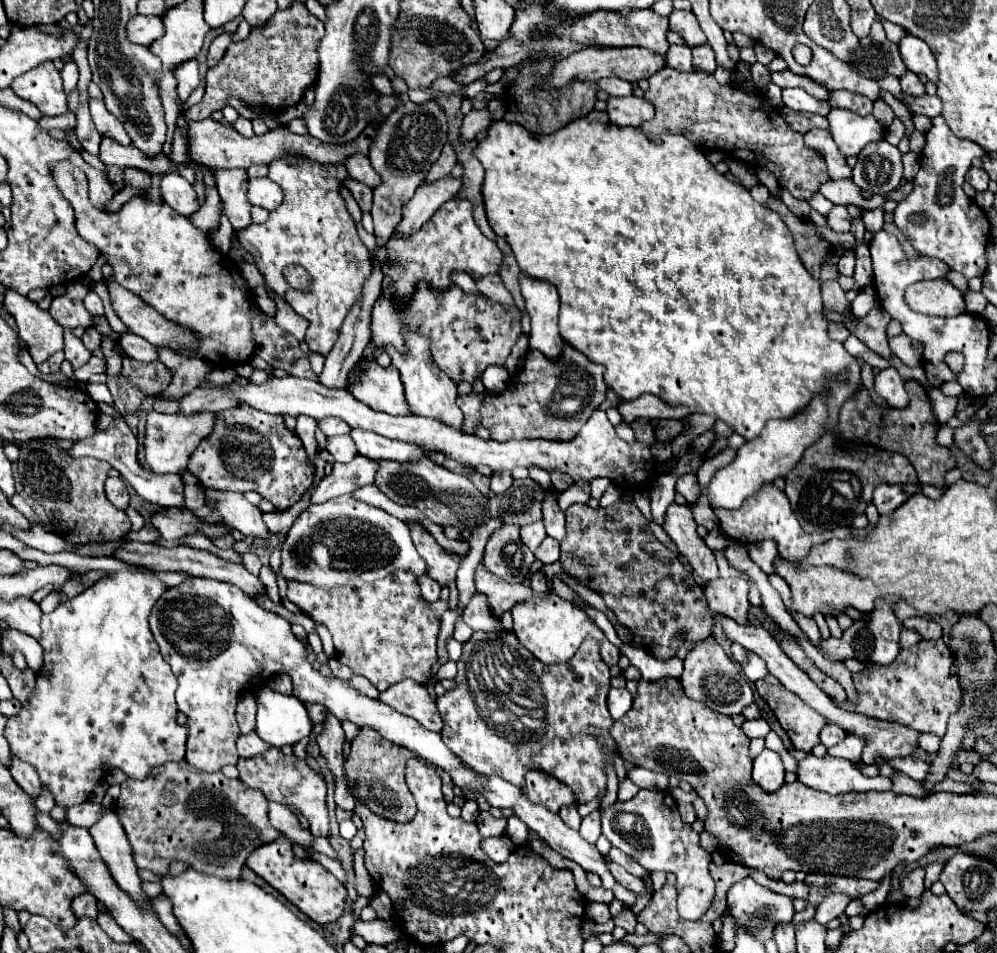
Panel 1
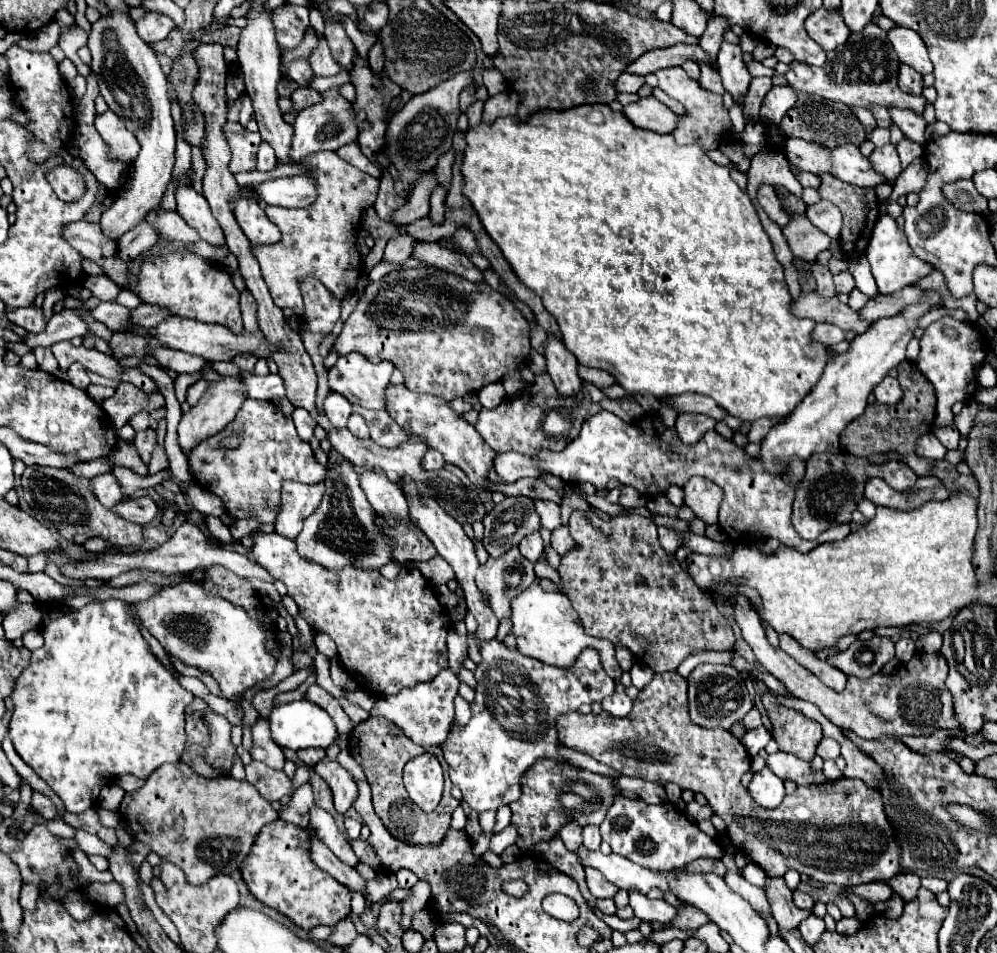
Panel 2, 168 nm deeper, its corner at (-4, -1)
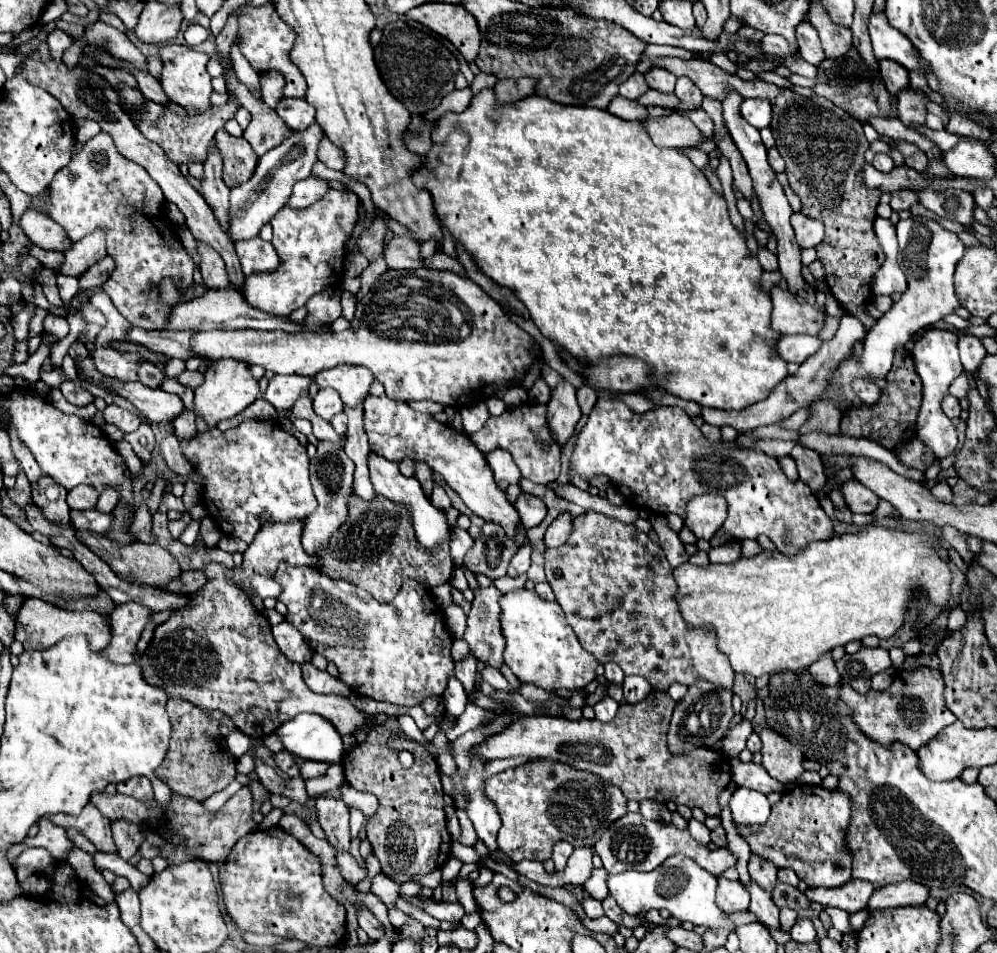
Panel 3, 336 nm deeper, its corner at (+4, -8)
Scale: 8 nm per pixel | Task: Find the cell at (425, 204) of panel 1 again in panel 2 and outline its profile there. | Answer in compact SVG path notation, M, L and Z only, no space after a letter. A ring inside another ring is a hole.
M406 232L398 234L396 238L390 238L390 240L388 240L388 244L386 244L384 260L394 262L394 264L404 262L406 258L410 258L410 256L412 256L414 244L416 244L416 238L410 238L410 234L406 234Z

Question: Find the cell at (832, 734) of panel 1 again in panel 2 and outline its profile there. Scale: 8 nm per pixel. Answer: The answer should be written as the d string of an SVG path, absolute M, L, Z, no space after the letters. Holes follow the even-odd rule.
M822 738L818 744L818 754L826 760L826 758L838 758L840 756L840 744L834 738Z

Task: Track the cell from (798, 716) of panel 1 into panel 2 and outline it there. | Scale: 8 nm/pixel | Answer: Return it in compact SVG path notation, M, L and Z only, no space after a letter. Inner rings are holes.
M764 692L762 704L772 720L772 736L780 750L810 762L822 740L822 726L816 720L806 718L802 712L782 706L770 692Z

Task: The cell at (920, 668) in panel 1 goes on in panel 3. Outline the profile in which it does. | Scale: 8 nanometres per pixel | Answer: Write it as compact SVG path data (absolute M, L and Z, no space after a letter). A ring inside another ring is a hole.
M928 667L900 673L886 691L870 689L868 693L860 695L850 685L842 685L840 689L840 697L852 709L854 721L866 737L884 747L890 747L894 741L898 741L914 751L918 751L922 745L934 739L944 727L956 721L954 713L946 709L942 693L944 693L944 681L940 671Z

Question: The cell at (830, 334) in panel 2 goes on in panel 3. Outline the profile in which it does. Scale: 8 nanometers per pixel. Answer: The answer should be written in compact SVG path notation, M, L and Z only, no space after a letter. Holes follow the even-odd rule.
M784 335L778 339L778 355L786 363L802 363L818 351L822 341L812 335Z

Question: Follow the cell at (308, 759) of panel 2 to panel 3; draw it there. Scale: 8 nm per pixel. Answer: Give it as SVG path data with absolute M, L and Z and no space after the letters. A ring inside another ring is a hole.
M280 751L280 753L274 753L274 761L276 765L288 775L288 777L300 777L300 771L298 771L298 765L294 763L292 755L286 753L286 751Z

